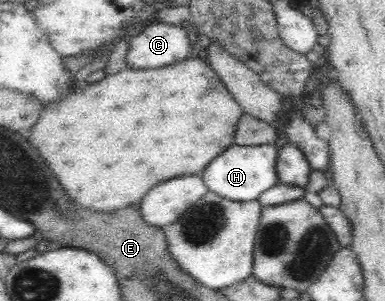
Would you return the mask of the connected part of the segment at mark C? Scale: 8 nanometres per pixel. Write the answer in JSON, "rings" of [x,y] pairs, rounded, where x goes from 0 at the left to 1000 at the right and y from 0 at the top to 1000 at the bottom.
{"rings":[[[421,70],[387,76],[330,143],[325,209],[338,229],[416,229],[496,186],[481,93]]]}

